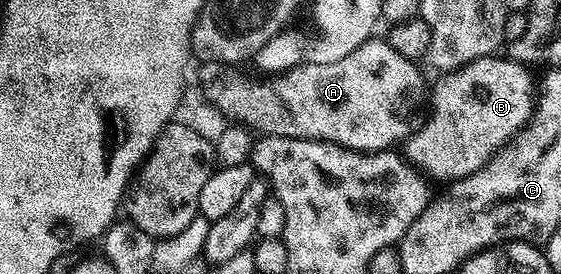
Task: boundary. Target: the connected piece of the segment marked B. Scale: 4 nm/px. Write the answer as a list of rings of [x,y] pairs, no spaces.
[[[490,56],[442,73],[438,77],[441,79],[431,86],[433,111],[430,112],[429,119],[422,126],[420,123],[404,143],[403,154],[409,165],[430,179],[438,178],[441,184],[455,182],[483,169],[490,158],[525,127],[532,114],[535,82],[532,82],[529,70],[528,65],[514,62],[508,56]]]

